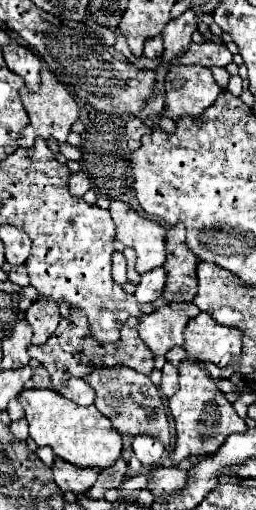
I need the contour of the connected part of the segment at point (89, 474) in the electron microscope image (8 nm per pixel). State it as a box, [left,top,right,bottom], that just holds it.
[53,458,99,492]

